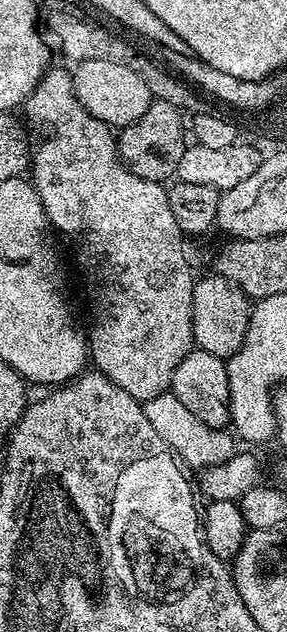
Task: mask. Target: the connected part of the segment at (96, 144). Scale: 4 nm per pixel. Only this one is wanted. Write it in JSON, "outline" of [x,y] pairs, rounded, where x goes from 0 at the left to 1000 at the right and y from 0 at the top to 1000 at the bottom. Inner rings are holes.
{"outline":[[[174,108],[143,122],[143,131],[108,146],[108,152],[87,157],[80,176],[101,187],[118,187],[129,193],[146,193],[171,204],[174,218],[157,218],[143,225],[143,233],[118,236],[108,244],[108,286],[115,296],[129,299],[136,316],[171,343],[171,356],[202,372],[230,370],[240,383],[254,388],[254,402],[268,407],[268,421],[282,426],[282,446],[296,451],[296,472],[310,476],[310,522],[303,516],[303,560],[334,584],[359,595],[373,595],[443,627],[456,627],[474,636],[509,638],[540,633],[557,623],[578,622],[599,612],[610,582],[638,576],[638,570],[679,551],[669,525],[669,459],[679,445],[679,434],[659,422],[659,408],[645,403],[648,372],[631,369],[624,354],[610,354],[610,342],[596,335],[585,299],[557,288],[498,285],[470,278],[439,263],[422,261],[422,250],[408,245],[408,222],[397,207],[359,190],[331,190],[289,165],[261,152],[254,138],[254,119],[233,109],[195,111]]]}

